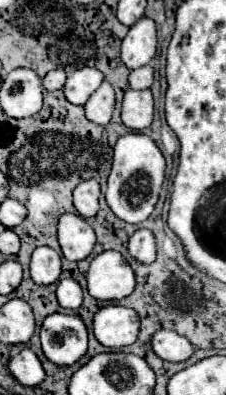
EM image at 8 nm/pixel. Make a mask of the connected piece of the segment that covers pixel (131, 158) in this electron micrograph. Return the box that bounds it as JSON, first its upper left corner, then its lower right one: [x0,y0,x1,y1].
[105,133,165,223]

